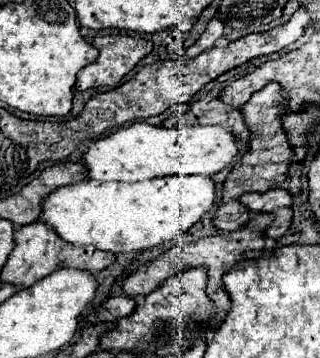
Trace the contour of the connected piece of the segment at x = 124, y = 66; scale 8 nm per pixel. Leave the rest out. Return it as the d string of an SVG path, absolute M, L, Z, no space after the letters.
M126 34L96 36L94 48L100 56L78 72L78 90L90 88L116 88L120 80L152 50L152 42L144 38L132 38Z

